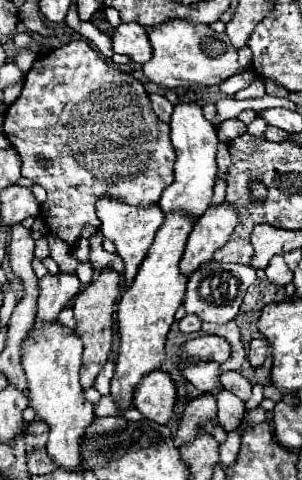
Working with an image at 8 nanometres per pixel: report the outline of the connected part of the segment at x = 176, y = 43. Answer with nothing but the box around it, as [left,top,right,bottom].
[142,22,246,90]

